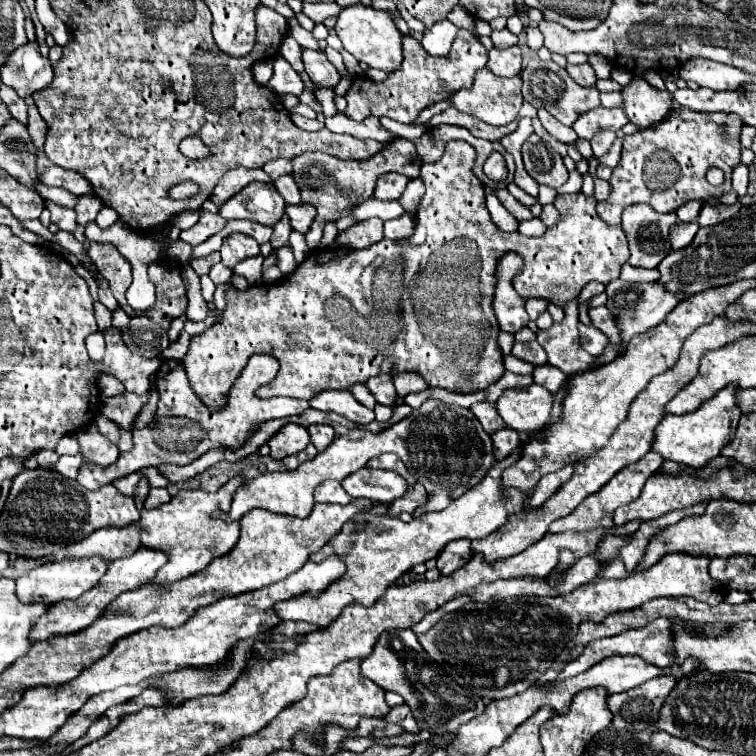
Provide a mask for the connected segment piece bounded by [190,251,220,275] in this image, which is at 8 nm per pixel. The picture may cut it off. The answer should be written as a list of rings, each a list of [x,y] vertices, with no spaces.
[[[214,251],[214,253],[206,255],[206,257],[192,259],[192,261],[190,261],[190,265],[194,267],[194,271],[196,271],[198,275],[206,275],[206,273],[208,273],[208,269],[210,269],[214,263],[218,263],[218,261],[220,261],[220,251]]]

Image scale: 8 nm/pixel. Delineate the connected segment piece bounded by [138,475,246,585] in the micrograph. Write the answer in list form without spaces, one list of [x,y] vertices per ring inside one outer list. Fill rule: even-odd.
[[[238,475],[234,479],[230,479],[228,483],[224,483],[224,487],[220,487],[214,493],[206,493],[202,489],[182,489],[178,491],[178,495],[174,495],[168,503],[156,507],[156,509],[142,509],[140,513],[140,525],[144,527],[142,531],[142,545],[144,547],[152,547],[152,549],[160,549],[164,553],[168,553],[170,561],[168,565],[164,565],[158,575],[152,579],[152,583],[156,585],[168,585],[174,583],[178,579],[184,579],[192,573],[202,571],[214,557],[226,555],[240,537],[240,521],[222,521],[216,519],[214,513],[222,511],[226,513],[230,509],[230,501],[232,495],[244,487],[244,475]]]

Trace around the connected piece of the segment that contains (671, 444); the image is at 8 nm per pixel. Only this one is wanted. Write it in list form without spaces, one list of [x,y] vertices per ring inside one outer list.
[[[726,387],[726,389],[718,391],[712,399],[704,401],[702,407],[698,407],[696,411],[690,411],[684,415],[668,413],[666,419],[654,431],[652,451],[662,455],[664,459],[672,459],[674,463],[684,463],[688,467],[704,467],[704,463],[708,463],[708,459],[716,457],[722,451],[722,447],[730,443],[732,431],[736,429],[734,411],[736,411],[736,423],[742,415],[740,409],[736,407],[734,389],[736,387]]]

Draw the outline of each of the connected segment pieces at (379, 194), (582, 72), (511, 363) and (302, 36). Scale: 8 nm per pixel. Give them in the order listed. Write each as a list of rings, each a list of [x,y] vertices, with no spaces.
[[[384,173],[378,177],[376,181],[376,189],[374,189],[374,197],[380,201],[390,201],[390,199],[400,199],[400,195],[404,193],[406,185],[408,185],[408,177],[400,175],[400,173]]]
[[[586,63],[586,65],[568,65],[566,71],[572,79],[576,79],[576,83],[580,83],[584,87],[592,87],[596,83],[596,75],[594,75],[594,69],[590,67],[590,63]]]
[[[508,355],[508,357],[504,357],[504,369],[512,371],[512,373],[532,373],[534,367],[530,363],[522,361],[522,359],[516,359],[516,357]]]
[[[292,17],[292,19],[288,19],[288,25],[290,25],[290,35],[298,41],[298,45],[300,47],[308,47],[308,49],[320,49],[318,47],[318,41],[314,39],[314,35],[310,33],[310,31],[306,31],[300,23],[298,23],[298,19],[296,17]]]

